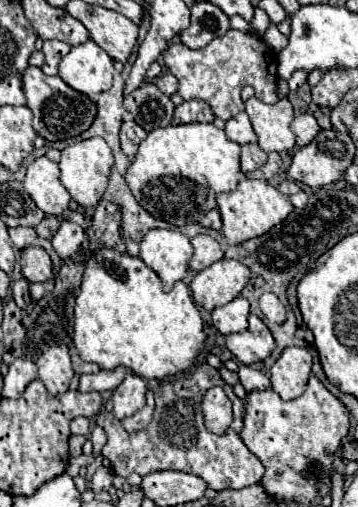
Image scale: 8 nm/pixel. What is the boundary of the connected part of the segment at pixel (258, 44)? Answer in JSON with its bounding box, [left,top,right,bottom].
[162,29,278,121]

